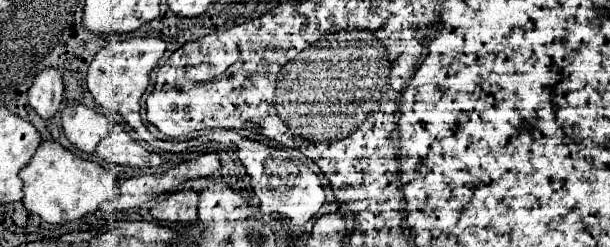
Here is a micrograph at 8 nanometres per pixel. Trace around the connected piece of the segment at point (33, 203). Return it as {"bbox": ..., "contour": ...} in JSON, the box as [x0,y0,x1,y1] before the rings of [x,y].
{"bbox":[20,140,120,224],"contour":[[[42,140],[26,166],[20,170],[24,182],[24,206],[50,224],[64,224],[94,212],[102,202],[120,194],[120,184],[102,164],[84,160],[54,140]]]}

